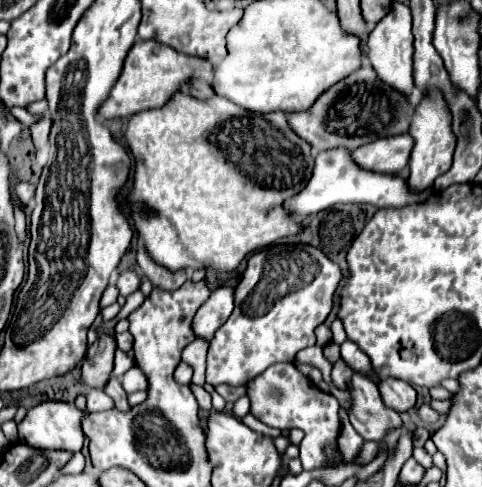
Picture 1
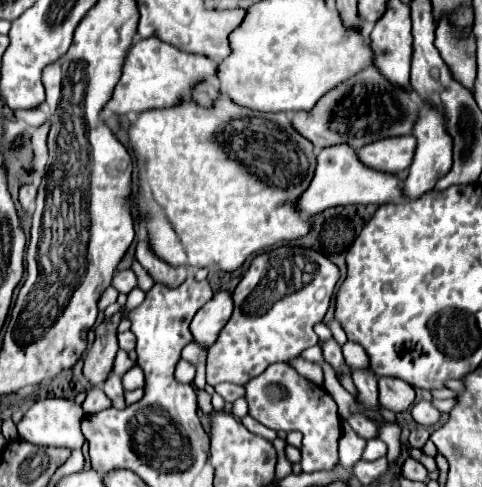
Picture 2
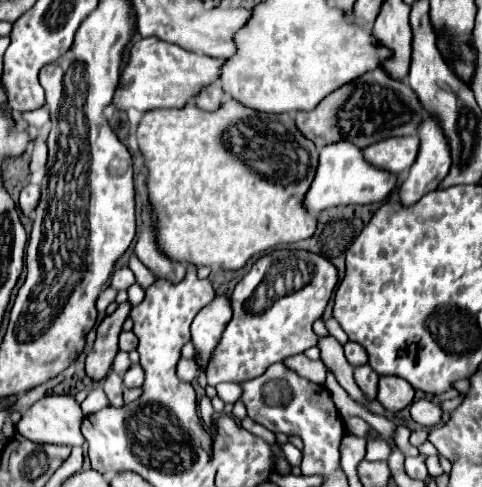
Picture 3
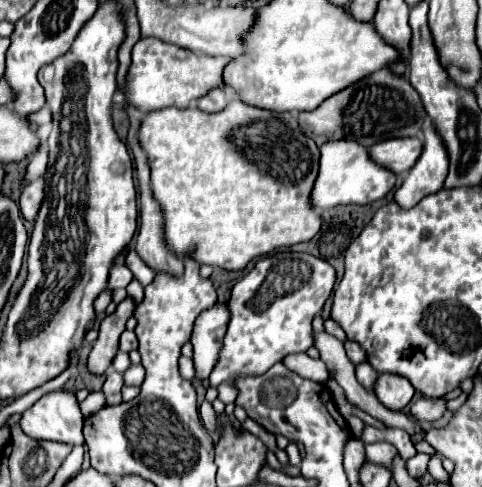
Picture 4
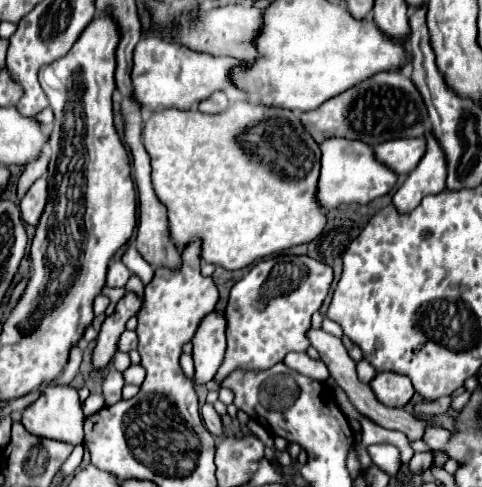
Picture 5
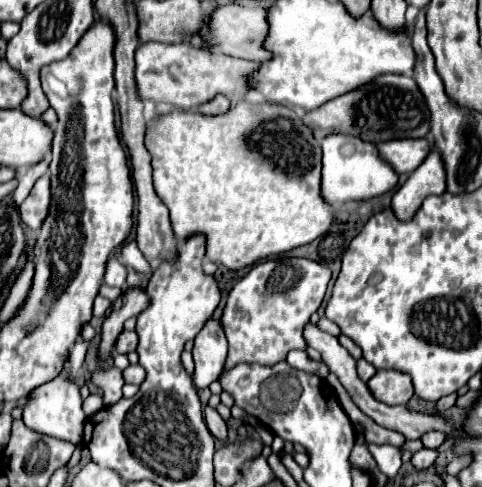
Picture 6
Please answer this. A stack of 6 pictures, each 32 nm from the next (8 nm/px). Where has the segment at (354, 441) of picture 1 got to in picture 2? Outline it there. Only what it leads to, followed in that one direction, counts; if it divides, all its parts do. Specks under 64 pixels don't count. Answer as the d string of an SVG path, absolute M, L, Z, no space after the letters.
M344 420L344 430L342 430L342 436L340 436L340 466L344 466L344 468L354 466L362 456L364 444L366 444L366 440L360 438L350 428L350 424Z

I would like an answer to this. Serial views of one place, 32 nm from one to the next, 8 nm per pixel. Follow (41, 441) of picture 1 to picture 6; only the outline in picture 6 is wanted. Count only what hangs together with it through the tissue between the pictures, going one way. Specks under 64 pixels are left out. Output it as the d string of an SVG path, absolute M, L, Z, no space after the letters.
M66 370L60 372L60 376L44 386L40 386L36 392L32 392L30 402L24 406L24 424L44 436L52 436L58 440L66 440L72 444L82 442L82 428L86 414L82 410L82 398L80 398L80 388L66 378Z

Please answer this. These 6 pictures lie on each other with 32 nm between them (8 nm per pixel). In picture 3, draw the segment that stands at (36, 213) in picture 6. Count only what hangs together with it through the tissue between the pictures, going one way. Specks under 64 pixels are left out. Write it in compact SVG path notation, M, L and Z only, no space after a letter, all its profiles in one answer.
M28 184L20 192L20 208L26 216L30 216L36 208L36 200L40 198L40 184Z

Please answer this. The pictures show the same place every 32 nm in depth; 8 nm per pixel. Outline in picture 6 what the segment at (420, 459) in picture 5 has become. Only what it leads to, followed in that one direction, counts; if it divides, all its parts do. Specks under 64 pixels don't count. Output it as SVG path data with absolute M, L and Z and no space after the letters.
M420 450L420 452L416 452L414 456L412 456L412 466L414 466L414 470L426 470L426 468L430 468L432 464L434 464L434 460L436 460L436 450Z

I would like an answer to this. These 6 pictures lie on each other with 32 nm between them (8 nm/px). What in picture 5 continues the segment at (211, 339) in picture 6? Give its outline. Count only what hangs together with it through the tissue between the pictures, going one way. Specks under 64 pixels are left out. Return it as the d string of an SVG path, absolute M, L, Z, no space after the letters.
M212 310L208 312L192 338L194 344L194 380L198 384L206 384L216 374L220 358L224 358L224 340L226 340L226 316L224 312Z

